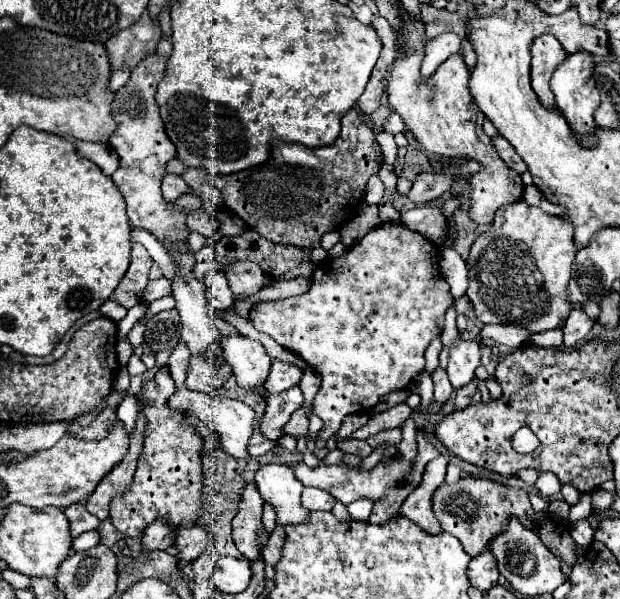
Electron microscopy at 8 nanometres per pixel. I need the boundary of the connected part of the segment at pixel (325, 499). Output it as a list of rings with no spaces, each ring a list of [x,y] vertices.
[[[307,486],[307,488],[303,488],[301,504],[303,504],[303,508],[307,508],[311,512],[313,510],[331,510],[335,504],[335,498],[327,490]]]

